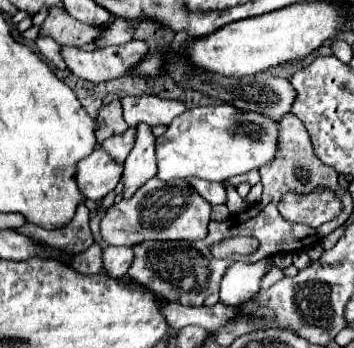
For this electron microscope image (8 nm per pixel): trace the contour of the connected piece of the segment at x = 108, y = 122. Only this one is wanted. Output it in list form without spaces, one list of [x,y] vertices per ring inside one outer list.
[[[112,100],[100,108],[100,112],[96,116],[96,140],[98,140],[98,144],[102,144],[110,136],[124,134],[126,128],[128,126],[120,114],[120,102]]]

